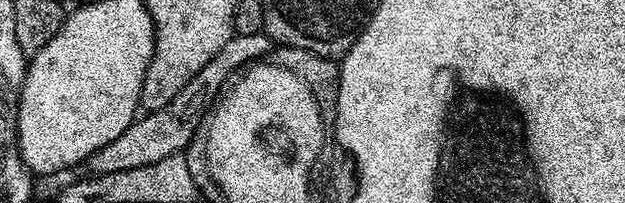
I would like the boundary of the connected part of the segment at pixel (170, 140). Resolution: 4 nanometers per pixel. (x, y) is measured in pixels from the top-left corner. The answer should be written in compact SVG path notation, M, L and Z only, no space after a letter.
M263 31L245 35L233 33L230 41L226 41L226 45L222 45L219 53L210 57L210 61L206 61L202 69L198 69L198 73L189 81L186 89L182 89L182 93L178 93L178 97L174 97L170 105L141 114L126 128L122 137L114 137L114 141L110 141L110 145L102 145L98 153L90 153L86 161L87 174L95 177L106 173L122 173L122 169L138 169L140 165L154 165L154 161L162 161L162 157L181 154L188 144L197 138L199 131L196 130L199 129L200 122L202 124L205 122L206 116L221 98L225 90L224 82L232 74L235 76L241 69L263 60L273 47L272 40Z

